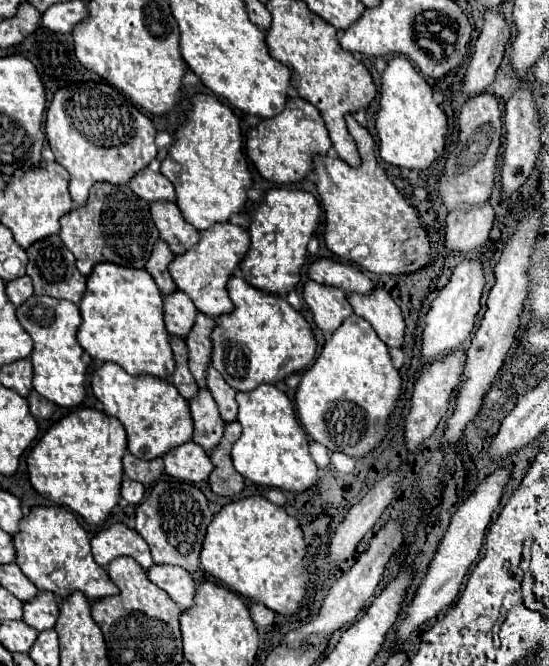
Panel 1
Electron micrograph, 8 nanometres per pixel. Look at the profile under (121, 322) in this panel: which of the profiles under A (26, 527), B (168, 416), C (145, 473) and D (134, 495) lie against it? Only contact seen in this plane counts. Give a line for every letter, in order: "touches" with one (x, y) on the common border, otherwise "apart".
A: apart
B: touches (130, 373)
C: apart
D: apart

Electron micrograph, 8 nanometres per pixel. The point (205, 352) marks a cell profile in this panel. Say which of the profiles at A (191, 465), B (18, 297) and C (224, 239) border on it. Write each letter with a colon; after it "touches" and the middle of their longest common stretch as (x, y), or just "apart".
A: apart
B: apart
C: touches (206, 314)

